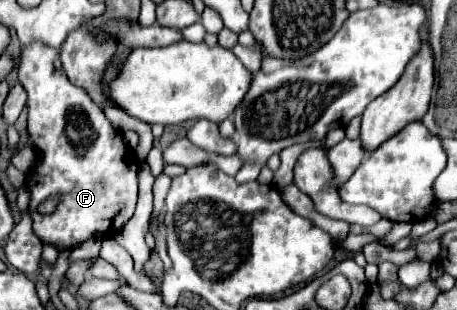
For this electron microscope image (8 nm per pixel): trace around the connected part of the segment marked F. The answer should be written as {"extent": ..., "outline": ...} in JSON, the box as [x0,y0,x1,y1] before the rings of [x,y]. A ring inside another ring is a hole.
{"extent":[17,42,137,248],"outline":[[[31,42],[21,50],[19,66],[17,66],[17,78],[21,86],[27,90],[27,108],[29,108],[29,136],[39,152],[39,162],[31,172],[31,178],[27,182],[31,200],[29,208],[31,214],[35,214],[35,234],[45,244],[55,244],[63,248],[75,248],[79,242],[85,242],[87,238],[105,238],[105,234],[111,238],[115,236],[121,226],[133,216],[135,204],[137,204],[137,158],[133,150],[121,140],[121,134],[111,126],[107,116],[103,114],[103,108],[99,108],[87,94],[87,90],[73,86],[67,76],[61,70],[55,70],[53,62],[59,56],[59,50],[43,44],[43,42]],[[57,196],[59,204],[51,214],[39,214],[37,206]]]}

